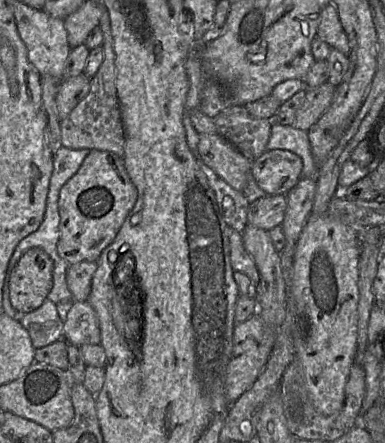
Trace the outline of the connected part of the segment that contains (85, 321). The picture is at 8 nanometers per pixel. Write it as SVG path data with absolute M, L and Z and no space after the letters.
M75 301L67 314L63 339L68 344L100 344L101 333L96 312L88 301Z

